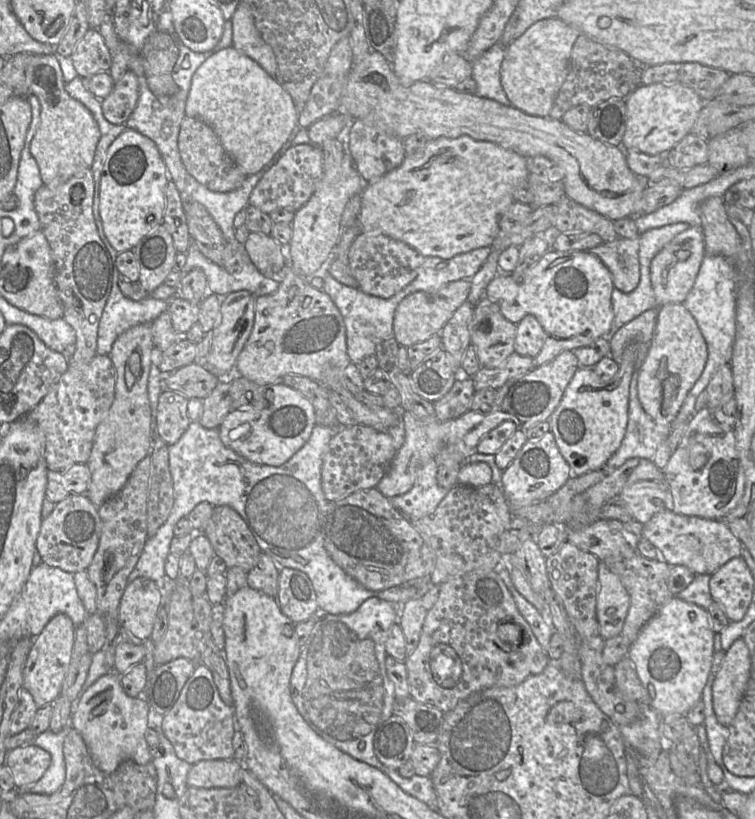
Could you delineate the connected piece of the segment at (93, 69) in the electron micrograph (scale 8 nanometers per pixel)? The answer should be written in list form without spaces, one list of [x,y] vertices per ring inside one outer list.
[[[90,28],[78,42],[70,59],[81,78],[108,73],[112,63],[110,50],[103,36],[94,28]]]

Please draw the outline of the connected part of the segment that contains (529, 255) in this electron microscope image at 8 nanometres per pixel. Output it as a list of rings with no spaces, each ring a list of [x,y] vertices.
[[[551,226],[526,240],[519,247],[518,264],[511,274],[517,282],[522,282],[524,274],[538,264],[544,255],[553,251],[553,244],[559,233],[555,226]]]

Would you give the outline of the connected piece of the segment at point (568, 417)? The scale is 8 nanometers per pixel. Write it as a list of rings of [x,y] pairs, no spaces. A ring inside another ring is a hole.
[[[580,367],[548,420],[550,432],[570,466],[571,476],[604,468],[625,436],[629,411],[626,382],[620,381],[613,390],[608,390],[606,385],[592,367]]]

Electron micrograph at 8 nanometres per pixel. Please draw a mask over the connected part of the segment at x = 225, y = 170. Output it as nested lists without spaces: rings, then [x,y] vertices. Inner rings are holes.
[[[187,116],[183,119],[178,137],[178,149],[188,173],[213,192],[237,190],[247,178],[247,175],[226,152],[213,129],[199,119]]]

